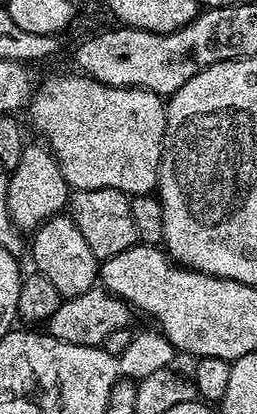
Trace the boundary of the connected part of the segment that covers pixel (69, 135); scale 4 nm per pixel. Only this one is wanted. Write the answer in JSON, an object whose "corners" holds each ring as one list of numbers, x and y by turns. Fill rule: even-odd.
{"corners":[[52,75,44,84,39,84,27,104,26,112,32,118,32,127,44,131,42,136,53,157,58,161,62,177,69,188,118,189,123,195,151,195,160,181,160,158,164,148,164,133,168,129,168,112,161,96,141,87,111,87,93,79,91,75]]}

